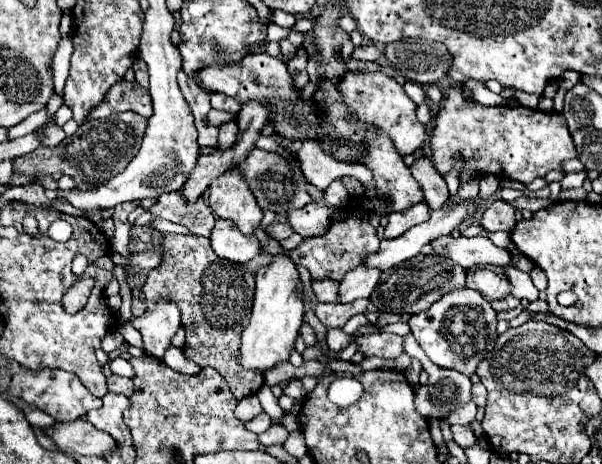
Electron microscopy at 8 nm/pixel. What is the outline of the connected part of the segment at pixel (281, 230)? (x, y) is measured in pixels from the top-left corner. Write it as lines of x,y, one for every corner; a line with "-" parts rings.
272,223
272,225
268,225
266,233
270,233
272,237
276,237
276,241
282,241
282,239
288,239
290,235
294,235
292,227
286,225
286,223

